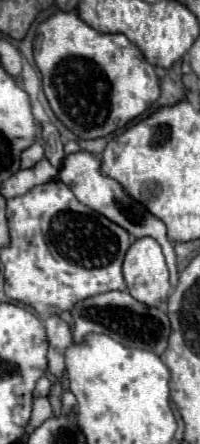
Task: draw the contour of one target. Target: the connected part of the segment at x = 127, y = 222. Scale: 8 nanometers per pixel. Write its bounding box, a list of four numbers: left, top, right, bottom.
[59,152,177,282]

